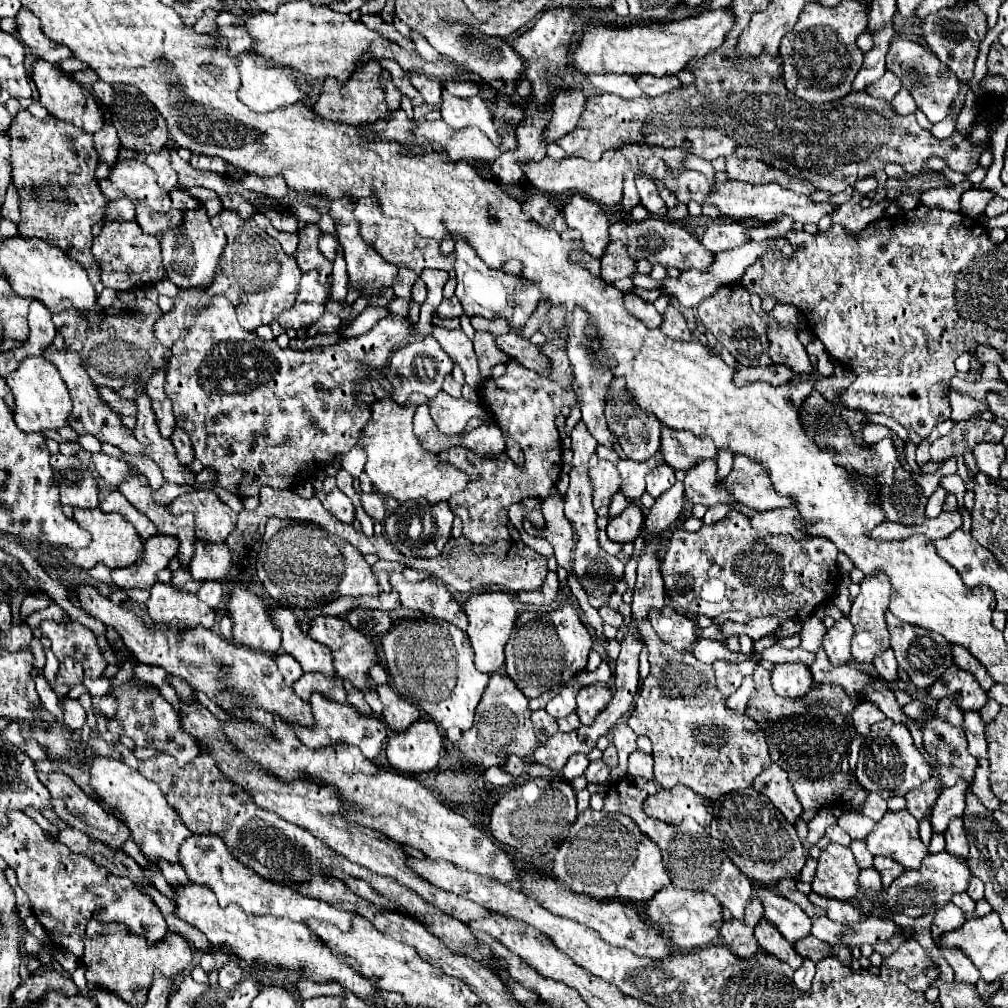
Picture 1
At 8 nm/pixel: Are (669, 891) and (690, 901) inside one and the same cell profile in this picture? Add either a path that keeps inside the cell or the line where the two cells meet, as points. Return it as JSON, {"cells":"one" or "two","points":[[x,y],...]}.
{"cells":"one","points":[[689,898]]}

